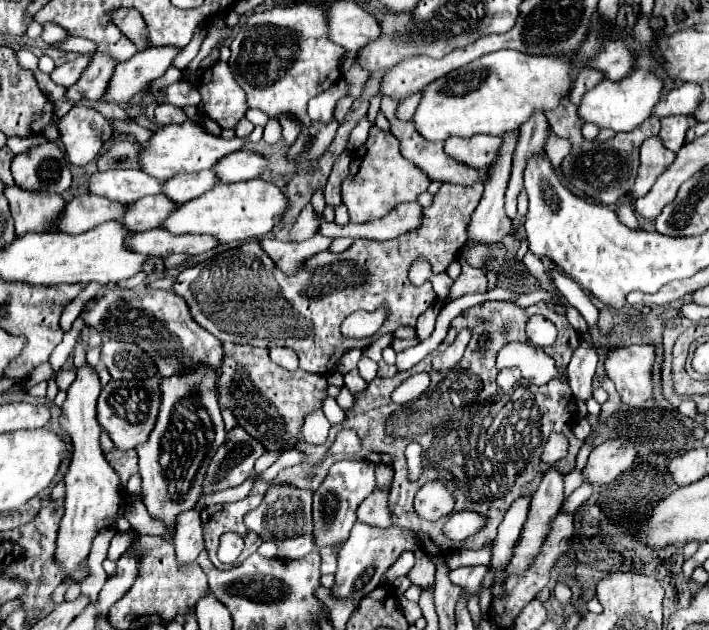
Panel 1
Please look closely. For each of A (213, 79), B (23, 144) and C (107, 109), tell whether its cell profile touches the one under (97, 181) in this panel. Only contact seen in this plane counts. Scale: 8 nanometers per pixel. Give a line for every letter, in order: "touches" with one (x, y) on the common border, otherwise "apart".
A: apart
B: apart
C: apart

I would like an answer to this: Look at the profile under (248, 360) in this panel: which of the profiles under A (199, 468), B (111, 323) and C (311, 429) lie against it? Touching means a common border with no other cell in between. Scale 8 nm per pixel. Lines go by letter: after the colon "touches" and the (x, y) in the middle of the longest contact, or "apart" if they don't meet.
A: touches (216, 391)
B: touches (221, 358)
C: touches (304, 419)

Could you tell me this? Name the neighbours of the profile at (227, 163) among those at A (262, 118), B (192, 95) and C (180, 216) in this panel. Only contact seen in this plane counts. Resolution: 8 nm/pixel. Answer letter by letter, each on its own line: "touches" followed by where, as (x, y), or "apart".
A: apart
B: apart
C: touches (239, 181)

